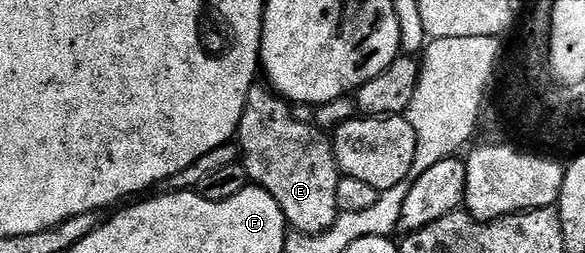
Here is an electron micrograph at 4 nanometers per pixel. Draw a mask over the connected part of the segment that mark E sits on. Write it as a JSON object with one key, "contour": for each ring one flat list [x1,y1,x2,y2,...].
{"contour":[[263,84,253,85,250,95,246,95,246,107,238,130,238,144,248,180,274,195,285,222,295,232,325,233,341,214,338,185,342,174,329,134,317,129,315,124,299,121,292,114,293,106]]}

